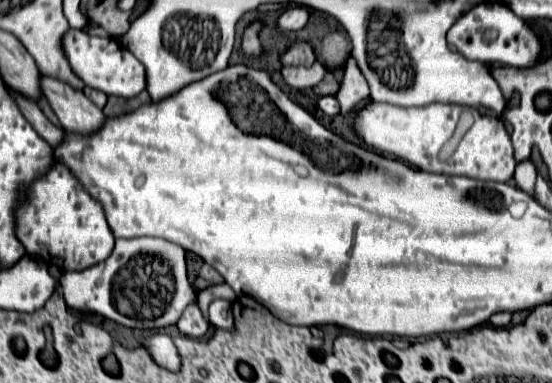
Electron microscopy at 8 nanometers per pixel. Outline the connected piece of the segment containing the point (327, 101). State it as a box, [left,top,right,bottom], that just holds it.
[317,95,339,115]

